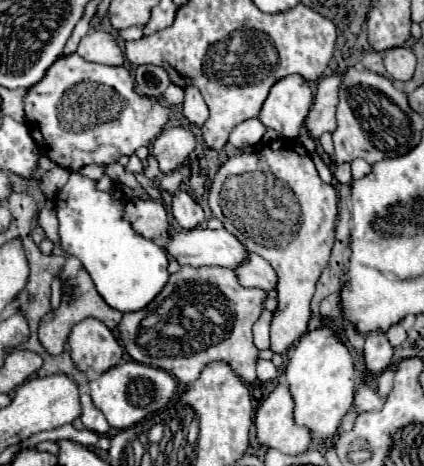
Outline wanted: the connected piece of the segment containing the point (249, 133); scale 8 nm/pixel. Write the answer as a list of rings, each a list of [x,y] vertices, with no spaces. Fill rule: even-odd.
[[[248,119],[248,121],[240,123],[238,127],[234,127],[234,131],[230,133],[230,145],[254,147],[262,141],[264,133],[266,133],[266,127],[262,125],[260,119]]]

